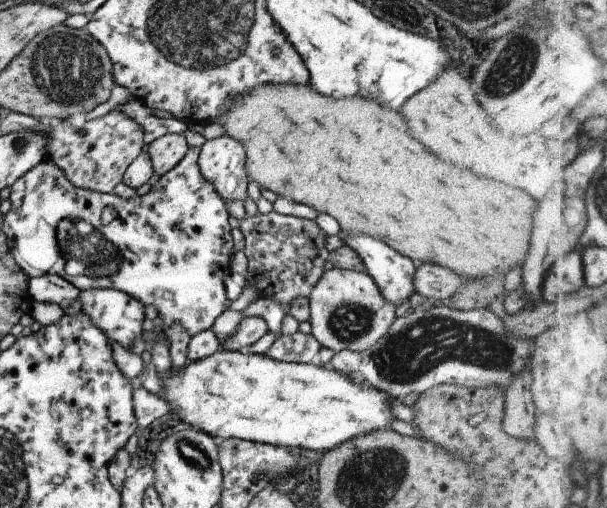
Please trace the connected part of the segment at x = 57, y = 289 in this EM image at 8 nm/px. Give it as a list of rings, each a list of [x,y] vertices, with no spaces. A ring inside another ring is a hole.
[[[57,275],[28,279],[28,293],[33,300],[46,303],[71,302],[78,298],[78,288]]]

